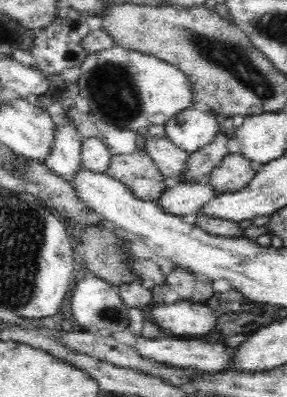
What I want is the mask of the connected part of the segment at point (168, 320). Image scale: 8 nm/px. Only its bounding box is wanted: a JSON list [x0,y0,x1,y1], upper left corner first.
[148,299,215,337]

